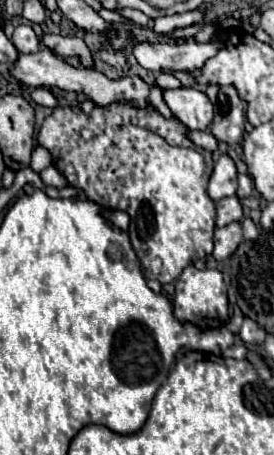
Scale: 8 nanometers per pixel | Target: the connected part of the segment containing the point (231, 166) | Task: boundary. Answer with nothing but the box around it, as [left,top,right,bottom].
[207,155,237,201]

